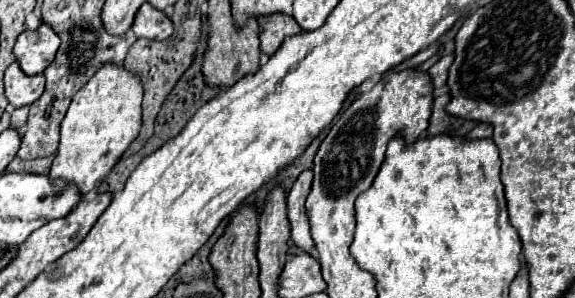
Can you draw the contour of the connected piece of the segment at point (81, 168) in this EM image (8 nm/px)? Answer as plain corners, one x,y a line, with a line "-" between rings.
104,65
72,99
62,121
60,147
48,177
60,177
80,185
80,193
90,193
114,169
142,127
142,85
136,73
124,67

